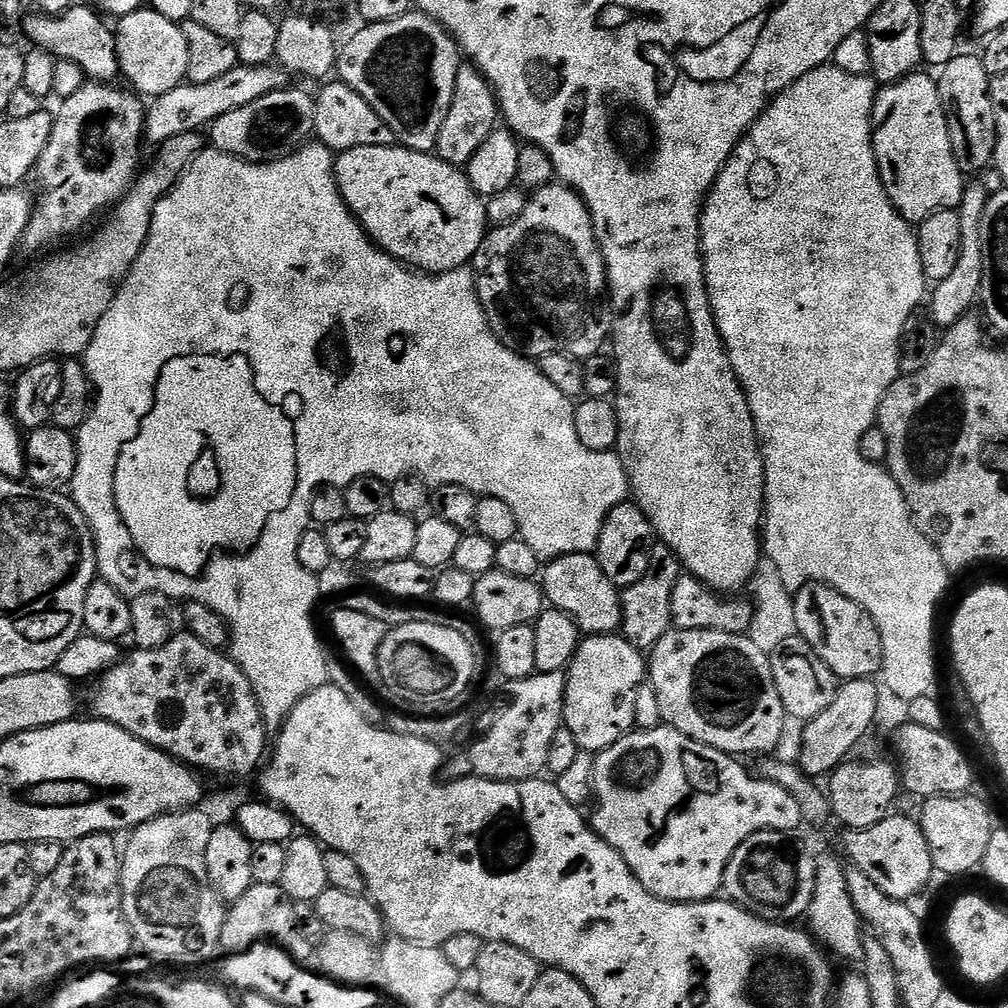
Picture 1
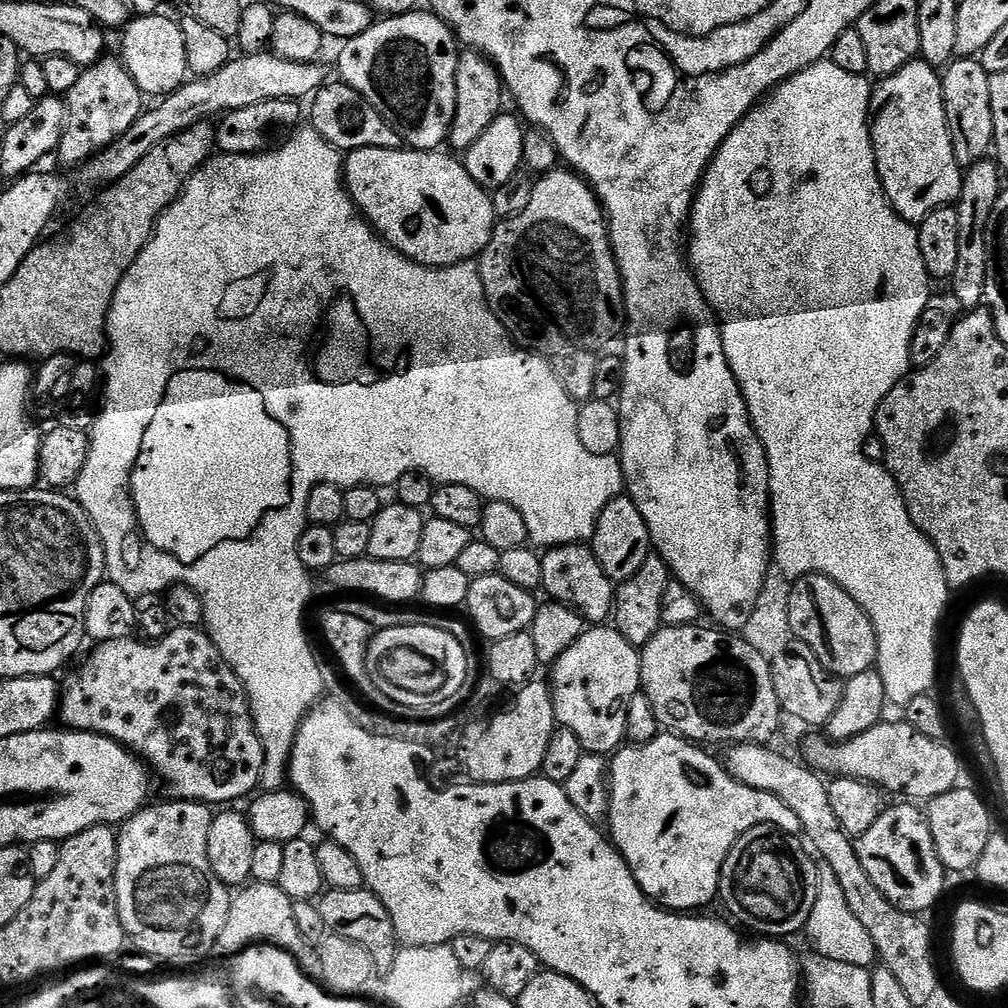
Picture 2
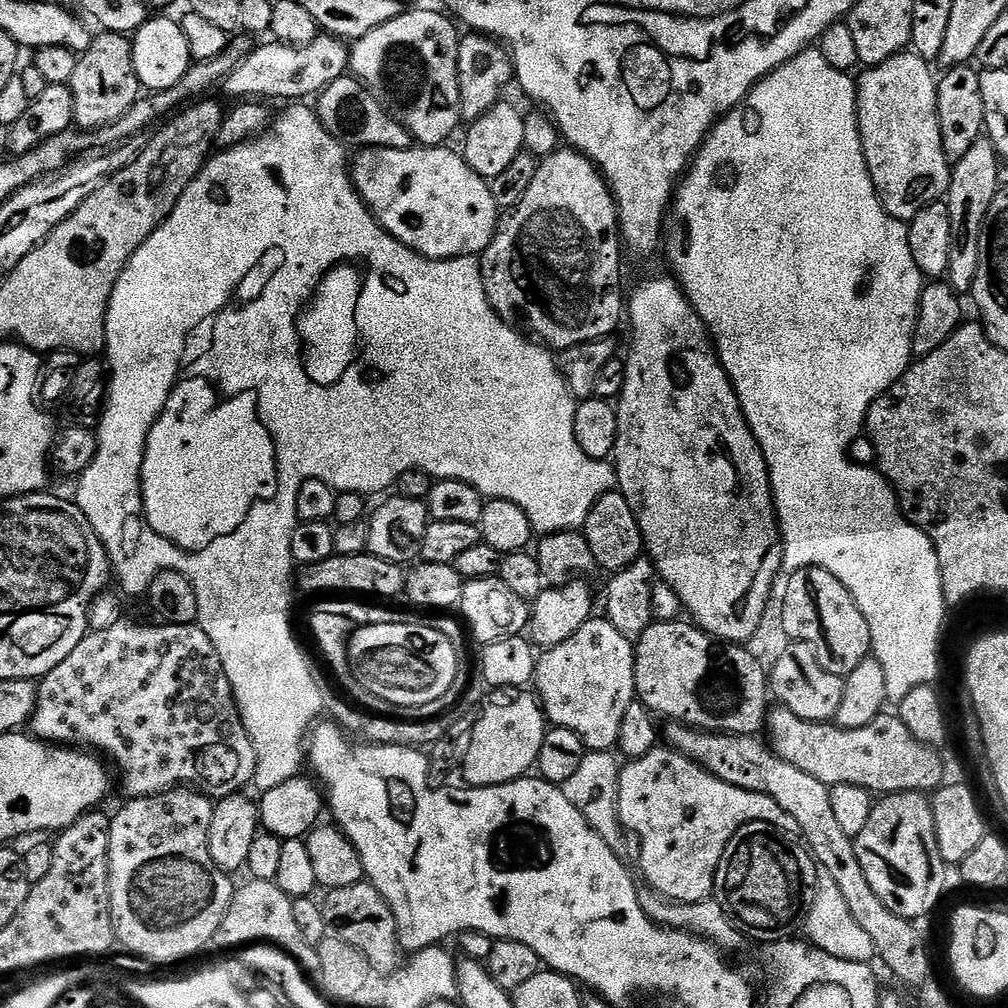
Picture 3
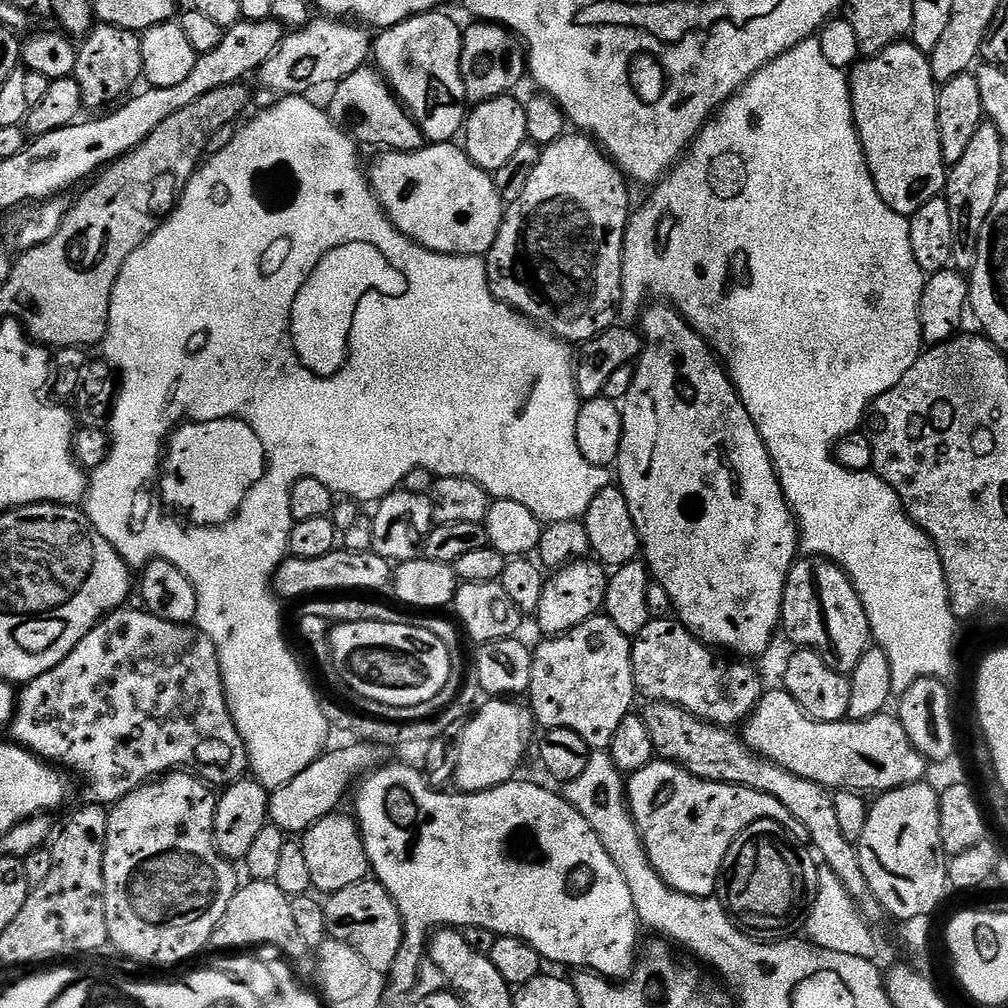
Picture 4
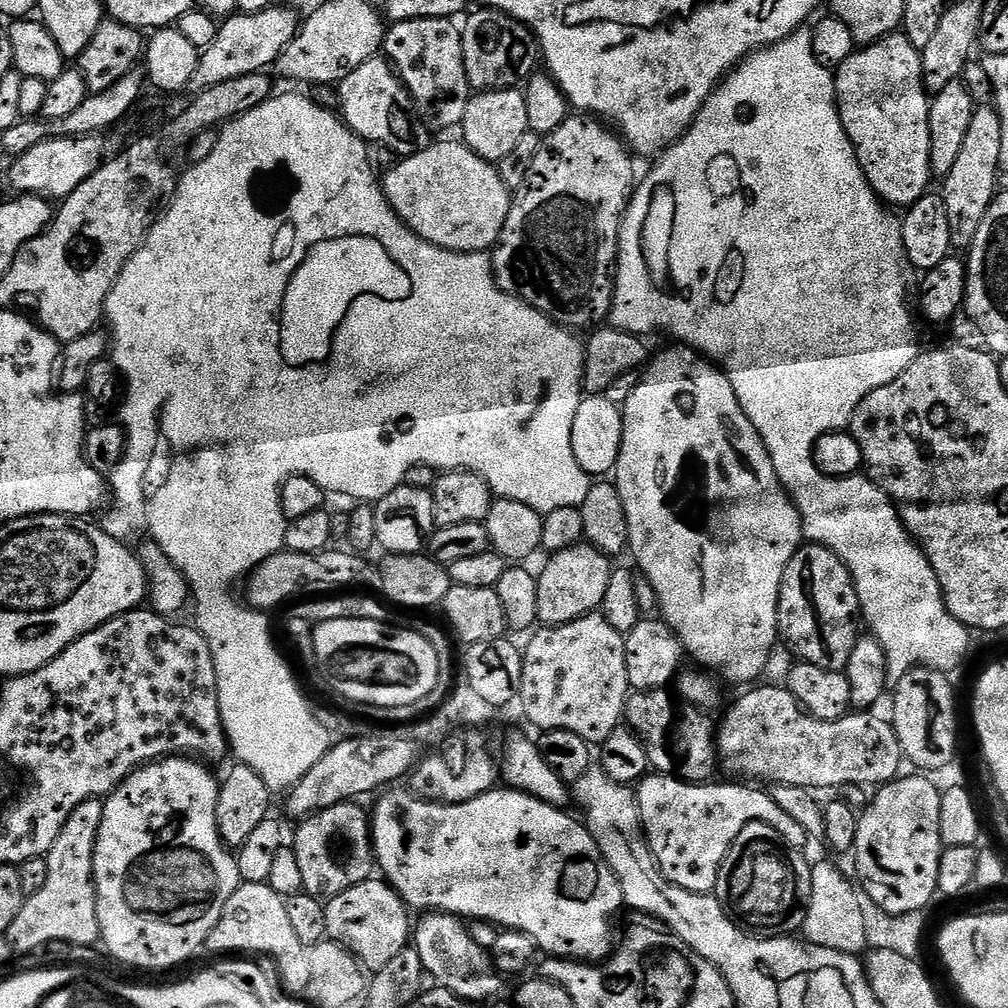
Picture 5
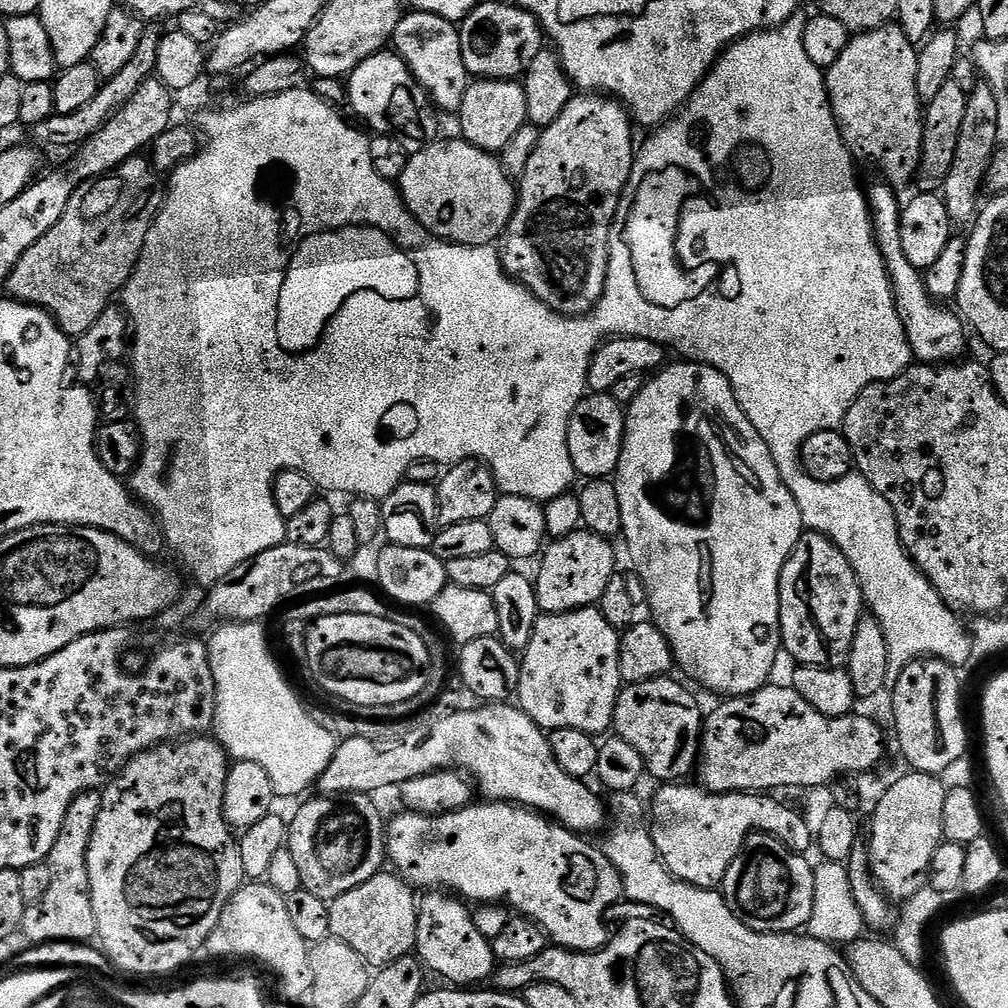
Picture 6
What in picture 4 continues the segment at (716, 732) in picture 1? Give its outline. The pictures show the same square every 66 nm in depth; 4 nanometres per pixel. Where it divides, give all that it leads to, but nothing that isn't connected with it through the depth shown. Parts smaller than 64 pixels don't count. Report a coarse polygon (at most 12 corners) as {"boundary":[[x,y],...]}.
{"boundary":[[679,619],[632,640],[637,693],[736,726],[761,697],[757,669],[716,664]]}

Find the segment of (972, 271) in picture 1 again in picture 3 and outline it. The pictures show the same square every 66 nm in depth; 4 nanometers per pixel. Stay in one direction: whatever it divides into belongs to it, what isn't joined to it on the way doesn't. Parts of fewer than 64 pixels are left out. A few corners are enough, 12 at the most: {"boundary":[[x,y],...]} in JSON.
{"boundary":[[981,138],[952,164],[946,280],[971,293],[980,231],[1002,187],[1002,157]]}

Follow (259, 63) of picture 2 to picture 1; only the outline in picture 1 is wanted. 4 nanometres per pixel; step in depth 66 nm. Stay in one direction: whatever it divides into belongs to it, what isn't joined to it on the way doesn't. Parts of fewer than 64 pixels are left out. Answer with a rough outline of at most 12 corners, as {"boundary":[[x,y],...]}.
{"boundary":[[240,64],[178,85],[147,105],[152,146],[289,87],[272,64]]}

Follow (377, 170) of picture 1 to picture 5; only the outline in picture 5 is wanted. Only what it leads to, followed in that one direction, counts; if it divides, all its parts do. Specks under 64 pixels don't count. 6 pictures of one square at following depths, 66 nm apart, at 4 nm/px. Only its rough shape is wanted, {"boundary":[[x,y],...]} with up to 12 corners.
{"boundary":[[456,140],[405,156],[382,187],[426,242],[496,247],[512,205]]}

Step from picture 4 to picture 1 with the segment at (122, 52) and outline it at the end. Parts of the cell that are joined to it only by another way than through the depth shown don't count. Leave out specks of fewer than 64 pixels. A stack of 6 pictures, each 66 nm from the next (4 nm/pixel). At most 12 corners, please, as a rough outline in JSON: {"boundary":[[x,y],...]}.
{"boundary":[[60,100],[23,247],[80,232],[132,189],[146,104]]}

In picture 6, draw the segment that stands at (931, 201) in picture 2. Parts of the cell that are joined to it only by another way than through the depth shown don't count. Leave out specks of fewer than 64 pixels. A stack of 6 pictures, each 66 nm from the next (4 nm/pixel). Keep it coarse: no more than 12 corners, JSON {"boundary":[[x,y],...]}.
{"boundary":[[853,35],[827,69],[853,157],[897,190],[922,158],[918,48]]}

